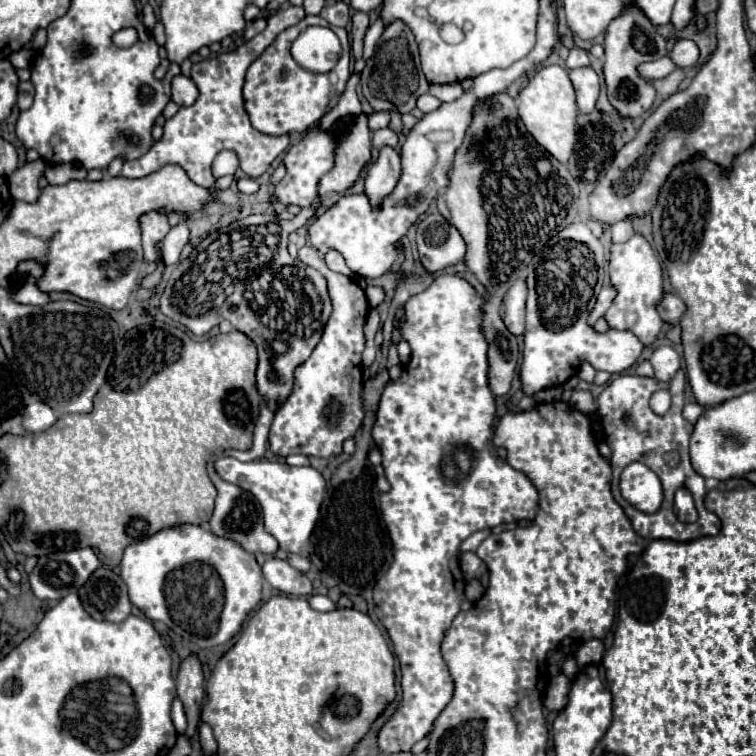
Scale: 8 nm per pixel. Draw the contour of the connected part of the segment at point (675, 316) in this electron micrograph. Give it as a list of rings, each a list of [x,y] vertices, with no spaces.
[[[664,294],[664,300],[658,304],[658,312],[664,322],[680,324],[680,320],[686,312],[686,304],[676,294]]]

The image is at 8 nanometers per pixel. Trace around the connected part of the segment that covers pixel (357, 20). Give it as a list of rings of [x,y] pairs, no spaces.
[[[354,12],[352,16],[352,54],[354,58],[362,56],[362,38],[370,26],[370,18],[364,12]]]

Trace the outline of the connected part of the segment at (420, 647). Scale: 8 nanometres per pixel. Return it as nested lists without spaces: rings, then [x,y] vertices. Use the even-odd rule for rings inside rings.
[[[446,272],[442,276],[438,276],[430,288],[426,288],[424,292],[412,296],[404,310],[406,310],[406,322],[402,324],[400,332],[402,332],[402,338],[410,344],[412,348],[412,356],[410,356],[410,362],[404,366],[404,372],[400,374],[400,378],[396,380],[390,380],[382,392],[382,398],[380,398],[380,406],[378,406],[378,412],[376,412],[376,422],[374,422],[374,430],[372,430],[372,438],[376,442],[376,446],[380,448],[380,454],[382,454],[382,466],[384,466],[384,474],[390,482],[390,492],[382,494],[380,496],[380,510],[382,510],[382,516],[384,516],[384,524],[390,532],[390,538],[392,538],[392,546],[394,546],[394,564],[390,566],[390,570],[376,582],[374,586],[374,612],[380,620],[380,624],[388,630],[390,634],[390,640],[394,644],[394,652],[398,654],[398,660],[400,660],[400,668],[402,668],[402,694],[404,694],[404,700],[402,700],[402,706],[400,710],[394,712],[394,716],[384,724],[384,728],[380,730],[378,734],[378,746],[382,750],[382,754],[392,754],[392,752],[400,752],[400,750],[410,750],[418,740],[422,740],[434,726],[436,718],[440,716],[440,712],[446,708],[446,704],[452,700],[452,678],[448,674],[448,668],[442,660],[442,654],[440,654],[440,642],[446,634],[446,630],[450,628],[450,622],[454,620],[454,616],[460,612],[460,604],[464,600],[464,576],[460,572],[460,566],[458,566],[458,546],[462,540],[466,540],[470,534],[478,532],[478,530],[484,530],[484,528],[494,528],[494,526],[500,526],[500,524],[516,524],[520,520],[534,520],[536,512],[538,512],[538,502],[540,502],[540,496],[538,496],[538,490],[536,486],[532,484],[532,480],[512,468],[508,462],[500,460],[498,454],[496,454],[496,446],[492,444],[492,436],[494,436],[494,428],[492,428],[492,422],[496,418],[496,404],[494,404],[494,394],[490,390],[490,384],[488,384],[488,340],[484,336],[484,330],[482,330],[482,320],[484,320],[484,306],[486,306],[486,298],[480,296],[476,292],[476,288],[456,276],[454,272]]]

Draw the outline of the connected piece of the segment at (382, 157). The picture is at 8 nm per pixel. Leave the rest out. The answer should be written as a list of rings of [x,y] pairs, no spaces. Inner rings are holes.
[[[384,146],[376,158],[376,162],[366,172],[366,196],[374,206],[392,192],[396,180],[400,178],[400,156],[394,148]]]

